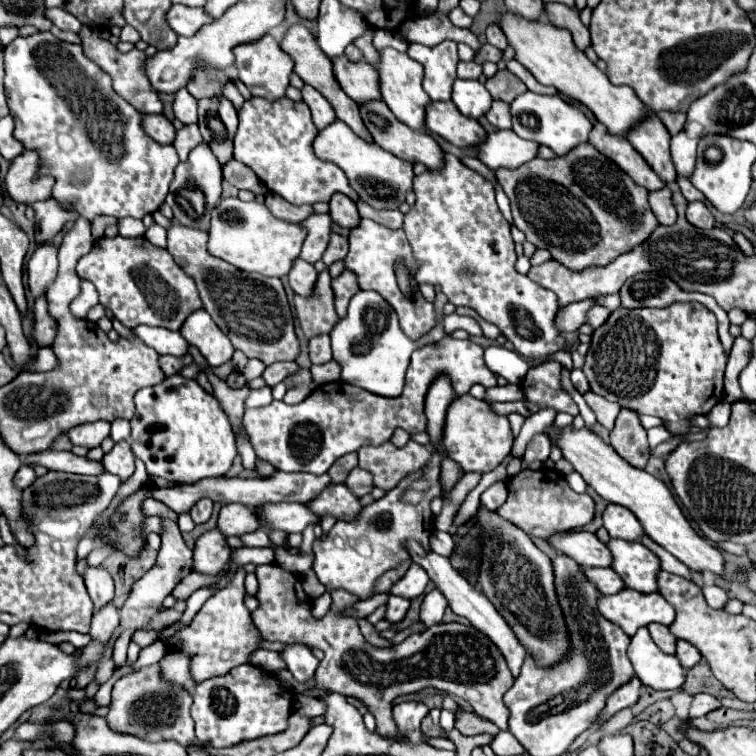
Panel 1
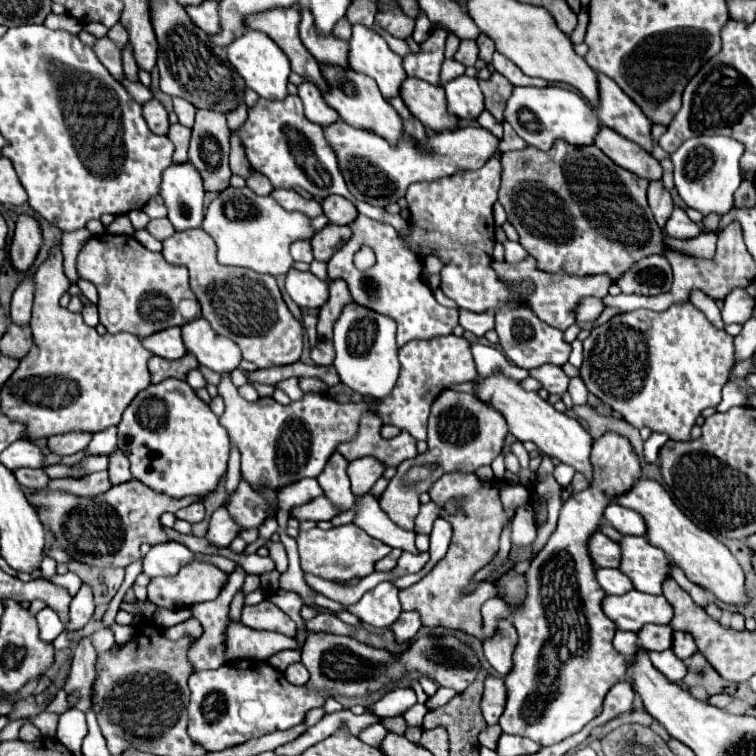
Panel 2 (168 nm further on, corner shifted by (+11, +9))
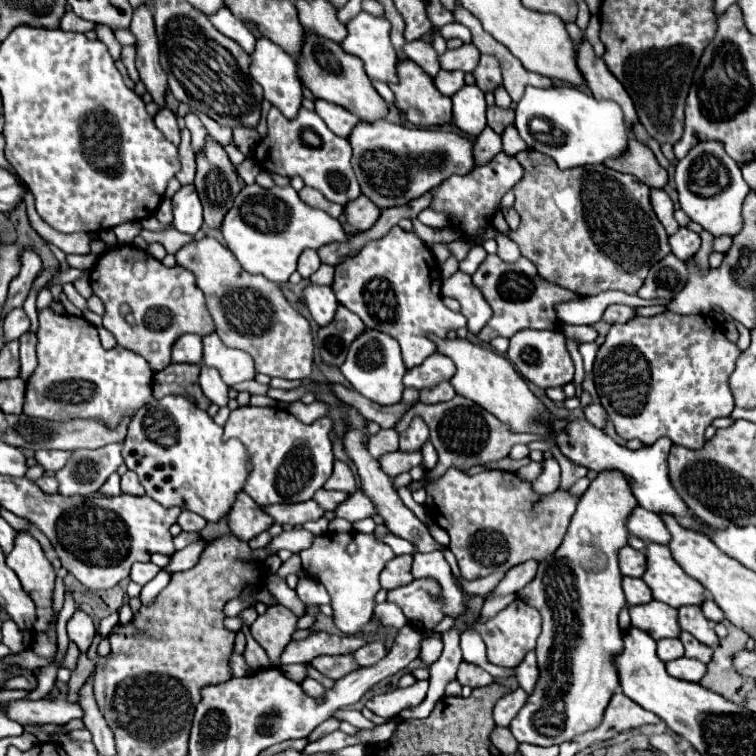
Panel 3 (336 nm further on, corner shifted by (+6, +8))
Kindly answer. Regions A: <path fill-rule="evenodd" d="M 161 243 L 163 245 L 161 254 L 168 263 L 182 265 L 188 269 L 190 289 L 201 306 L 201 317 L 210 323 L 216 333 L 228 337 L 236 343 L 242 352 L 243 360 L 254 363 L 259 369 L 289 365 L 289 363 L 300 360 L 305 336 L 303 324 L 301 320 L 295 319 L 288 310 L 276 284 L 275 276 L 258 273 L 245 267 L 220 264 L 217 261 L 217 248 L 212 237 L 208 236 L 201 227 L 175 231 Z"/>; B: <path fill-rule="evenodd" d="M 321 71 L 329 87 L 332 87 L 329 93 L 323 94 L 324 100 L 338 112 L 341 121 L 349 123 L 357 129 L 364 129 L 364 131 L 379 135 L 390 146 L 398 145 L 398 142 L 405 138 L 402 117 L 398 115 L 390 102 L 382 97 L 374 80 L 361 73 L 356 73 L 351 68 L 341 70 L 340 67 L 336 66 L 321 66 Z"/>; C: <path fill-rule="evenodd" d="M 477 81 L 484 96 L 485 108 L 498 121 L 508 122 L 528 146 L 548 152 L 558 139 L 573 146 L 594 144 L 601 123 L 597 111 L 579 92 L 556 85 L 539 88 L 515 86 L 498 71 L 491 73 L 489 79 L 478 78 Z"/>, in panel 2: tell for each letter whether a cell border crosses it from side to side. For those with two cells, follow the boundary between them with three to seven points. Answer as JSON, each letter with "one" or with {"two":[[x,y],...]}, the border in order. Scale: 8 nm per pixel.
{"A":"one","B":"one","C":{"two":[[515,86],[504,105],[502,111],[503,120]]}}

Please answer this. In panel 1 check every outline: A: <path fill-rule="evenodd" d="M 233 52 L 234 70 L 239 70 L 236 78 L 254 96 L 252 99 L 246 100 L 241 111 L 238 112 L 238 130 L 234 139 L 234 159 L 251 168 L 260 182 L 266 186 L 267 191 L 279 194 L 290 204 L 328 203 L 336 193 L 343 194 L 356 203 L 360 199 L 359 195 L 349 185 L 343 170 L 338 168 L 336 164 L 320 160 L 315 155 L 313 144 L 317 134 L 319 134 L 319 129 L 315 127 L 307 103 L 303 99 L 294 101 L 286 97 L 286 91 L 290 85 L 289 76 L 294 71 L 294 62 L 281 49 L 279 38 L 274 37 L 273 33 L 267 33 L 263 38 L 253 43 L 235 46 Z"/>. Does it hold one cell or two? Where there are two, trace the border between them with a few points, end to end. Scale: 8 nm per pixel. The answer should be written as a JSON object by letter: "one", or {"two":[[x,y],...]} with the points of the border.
{"A":{"two":[[254,97],[257,95],[269,100],[285,97]]}}

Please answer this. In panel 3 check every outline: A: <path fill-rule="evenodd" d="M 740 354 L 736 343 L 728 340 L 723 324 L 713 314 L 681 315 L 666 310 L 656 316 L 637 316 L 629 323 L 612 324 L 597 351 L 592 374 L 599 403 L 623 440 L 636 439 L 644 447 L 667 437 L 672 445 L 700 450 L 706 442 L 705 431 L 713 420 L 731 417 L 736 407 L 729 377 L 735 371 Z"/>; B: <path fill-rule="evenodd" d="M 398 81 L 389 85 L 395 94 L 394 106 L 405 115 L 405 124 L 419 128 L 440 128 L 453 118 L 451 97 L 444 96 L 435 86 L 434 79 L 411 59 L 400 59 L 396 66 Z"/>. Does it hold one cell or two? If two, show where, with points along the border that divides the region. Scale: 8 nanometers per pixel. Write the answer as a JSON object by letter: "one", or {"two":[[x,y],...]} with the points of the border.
{"A":"one","B":"one"}

